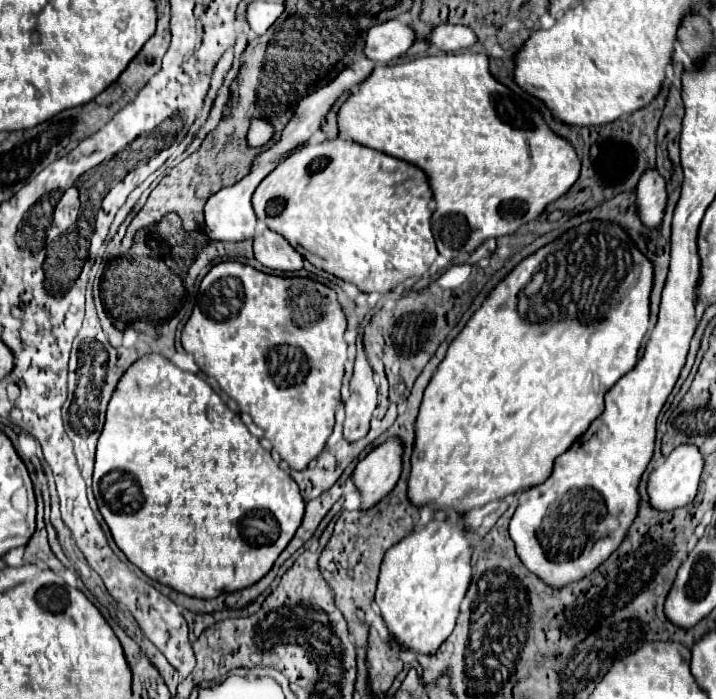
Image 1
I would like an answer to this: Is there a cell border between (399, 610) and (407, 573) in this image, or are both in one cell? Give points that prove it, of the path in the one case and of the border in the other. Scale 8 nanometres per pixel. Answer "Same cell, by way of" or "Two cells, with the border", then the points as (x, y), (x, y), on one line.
Same cell, by way of (404, 589)

